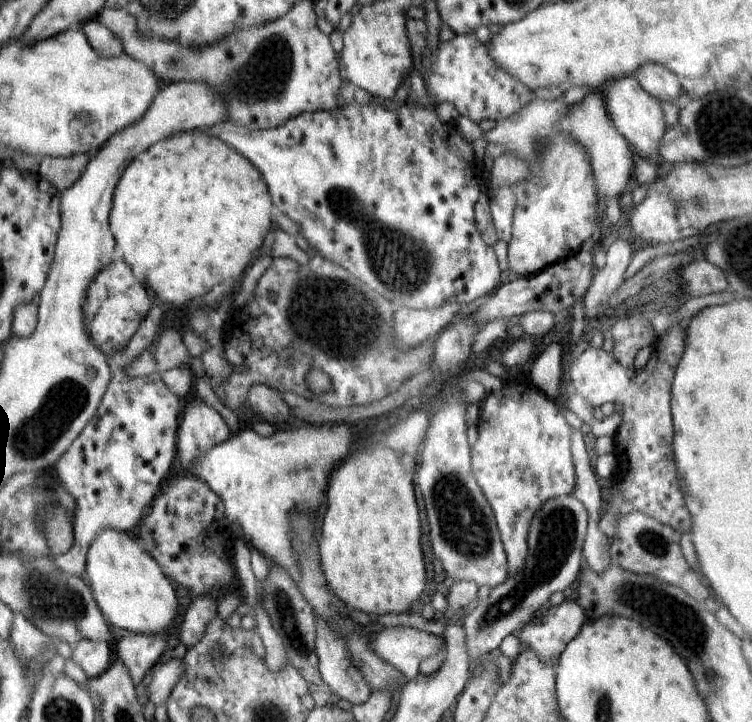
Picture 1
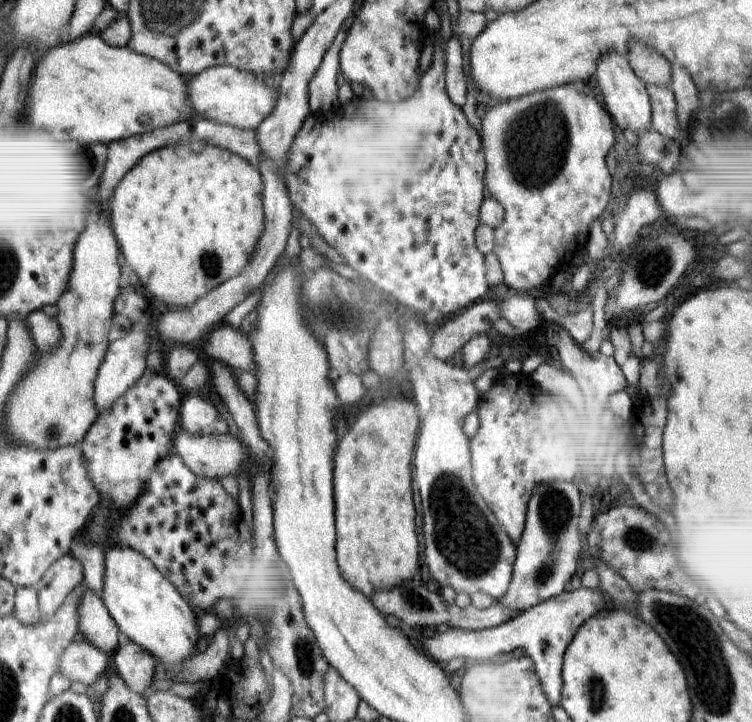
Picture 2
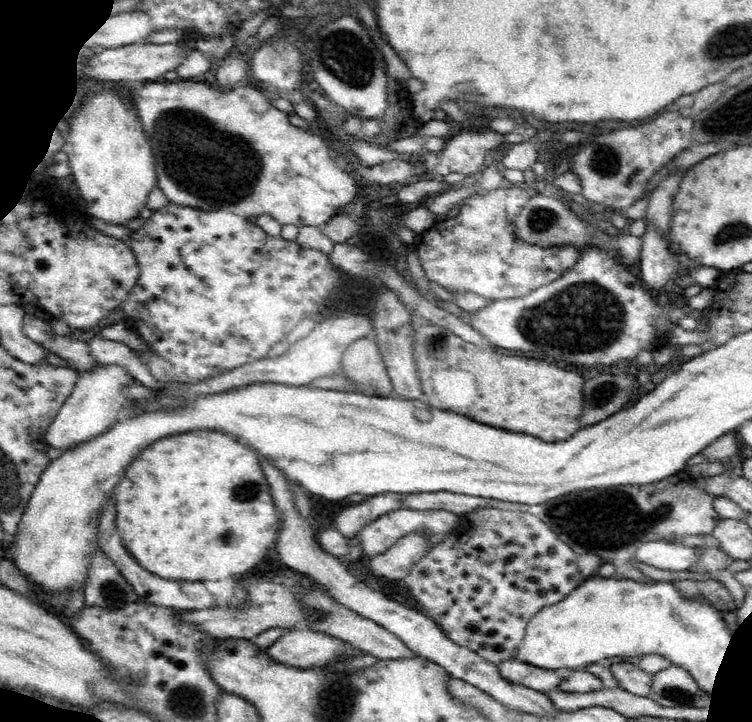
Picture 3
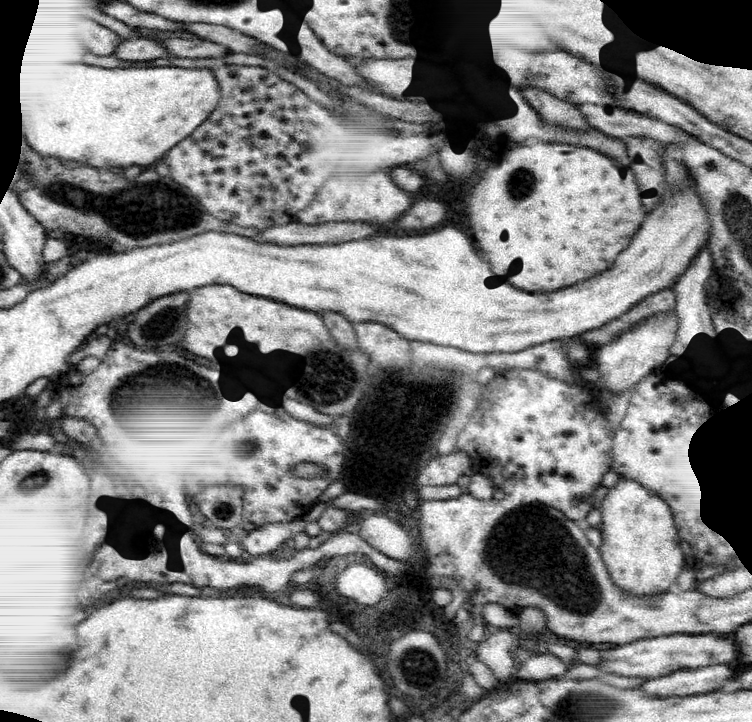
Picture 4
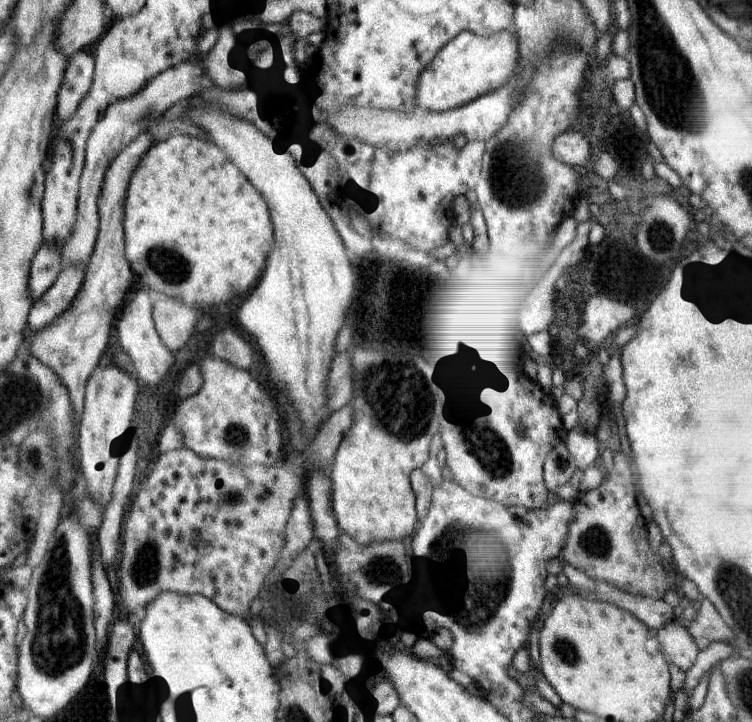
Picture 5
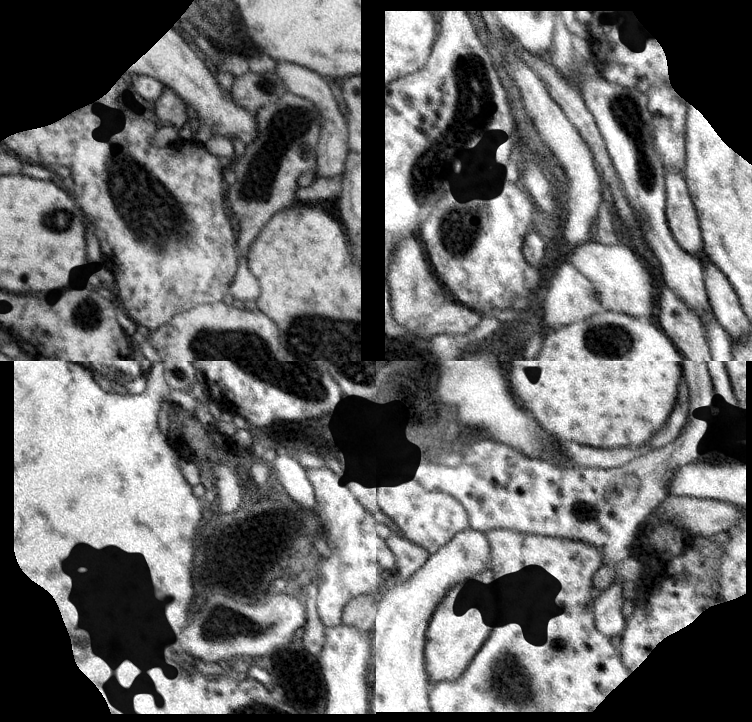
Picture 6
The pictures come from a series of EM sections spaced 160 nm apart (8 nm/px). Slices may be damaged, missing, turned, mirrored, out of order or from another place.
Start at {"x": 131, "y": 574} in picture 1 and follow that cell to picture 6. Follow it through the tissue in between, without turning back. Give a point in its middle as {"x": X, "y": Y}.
{"x": 306, "y": 2}

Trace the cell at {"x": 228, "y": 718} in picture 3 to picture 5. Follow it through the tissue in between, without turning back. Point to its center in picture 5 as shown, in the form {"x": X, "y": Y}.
{"x": 46, "y": 267}

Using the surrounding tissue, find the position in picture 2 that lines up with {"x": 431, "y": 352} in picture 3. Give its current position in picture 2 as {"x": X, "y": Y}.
{"x": 398, "y": 412}

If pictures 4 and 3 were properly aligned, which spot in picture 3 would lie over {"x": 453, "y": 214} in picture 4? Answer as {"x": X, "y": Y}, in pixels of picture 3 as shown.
{"x": 299, "y": 508}

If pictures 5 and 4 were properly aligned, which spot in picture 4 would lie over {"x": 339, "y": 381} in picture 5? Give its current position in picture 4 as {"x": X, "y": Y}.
{"x": 365, "y": 320}

